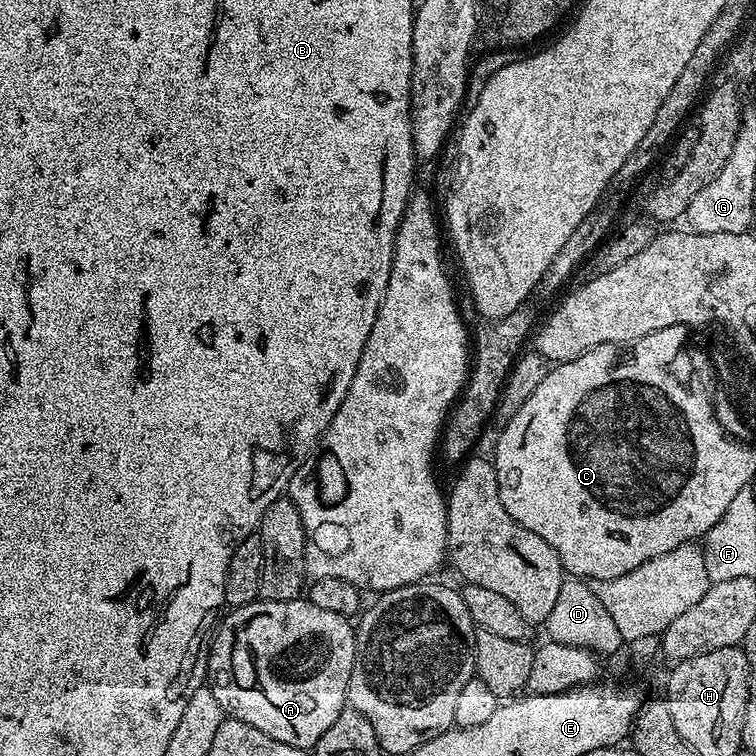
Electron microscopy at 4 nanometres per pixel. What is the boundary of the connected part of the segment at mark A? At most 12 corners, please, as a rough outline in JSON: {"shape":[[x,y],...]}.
{"shape":[[231,609],[206,652],[225,717],[311,750],[348,704],[353,621]]}

